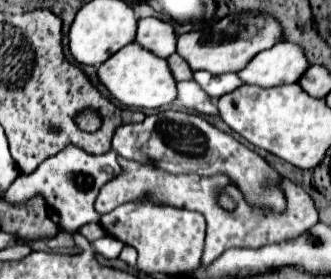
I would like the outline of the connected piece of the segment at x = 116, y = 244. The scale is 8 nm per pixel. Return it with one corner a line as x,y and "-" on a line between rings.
111,235
104,236
92,242
95,253
101,254
107,259
117,258
125,246
120,240

